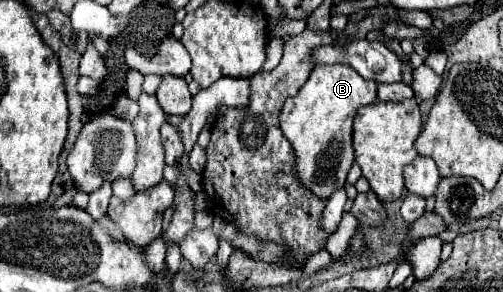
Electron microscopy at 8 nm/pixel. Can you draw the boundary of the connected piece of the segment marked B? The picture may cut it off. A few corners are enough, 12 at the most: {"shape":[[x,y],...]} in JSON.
{"shape":[[351,65],[313,67],[281,131],[319,197],[345,185],[353,119],[377,83]]}

